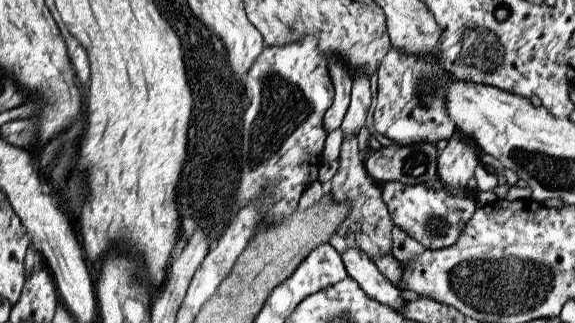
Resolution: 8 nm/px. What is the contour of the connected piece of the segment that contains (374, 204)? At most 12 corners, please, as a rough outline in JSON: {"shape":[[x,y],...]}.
{"shape":[[357,133],[341,143],[333,197],[351,215],[331,237],[339,255],[391,251],[395,227],[379,183],[359,159]]}

